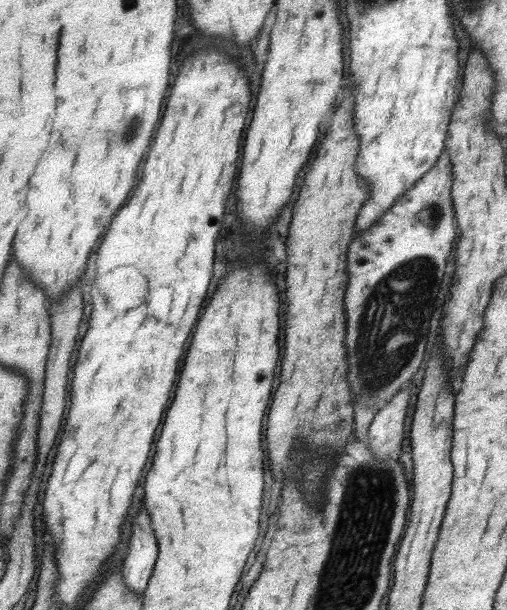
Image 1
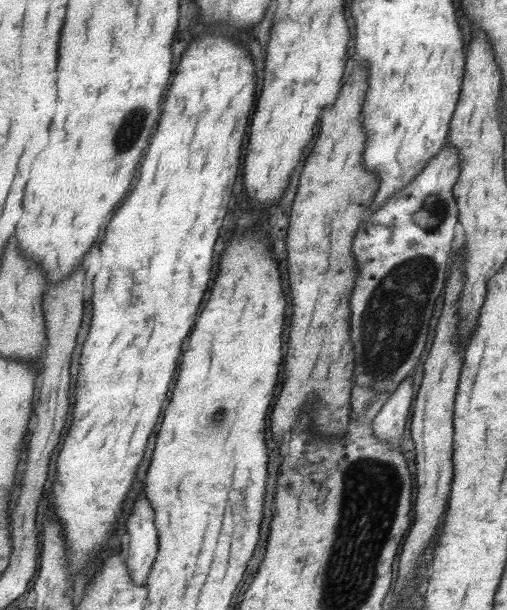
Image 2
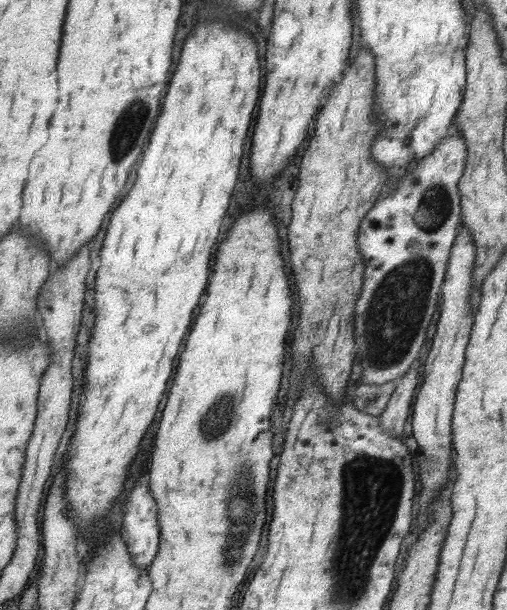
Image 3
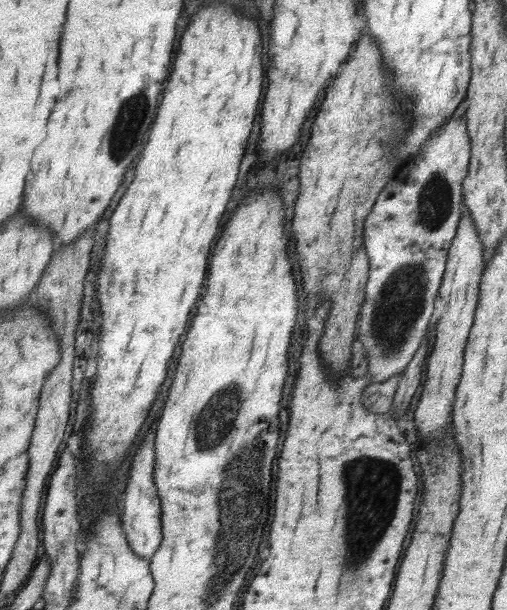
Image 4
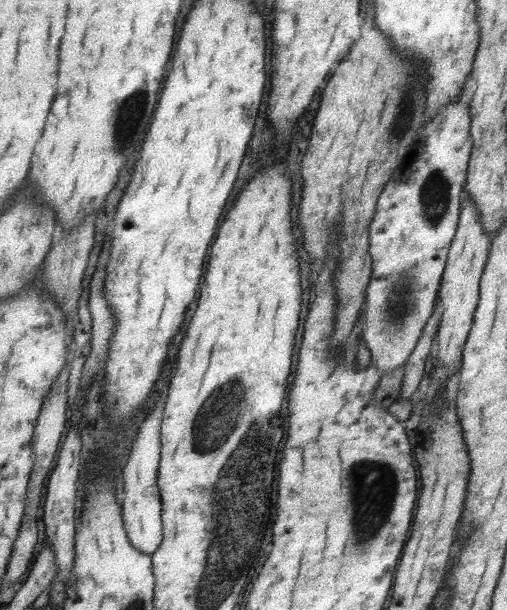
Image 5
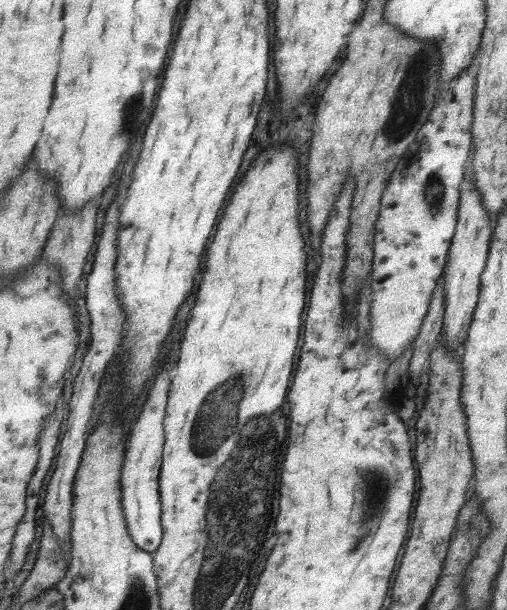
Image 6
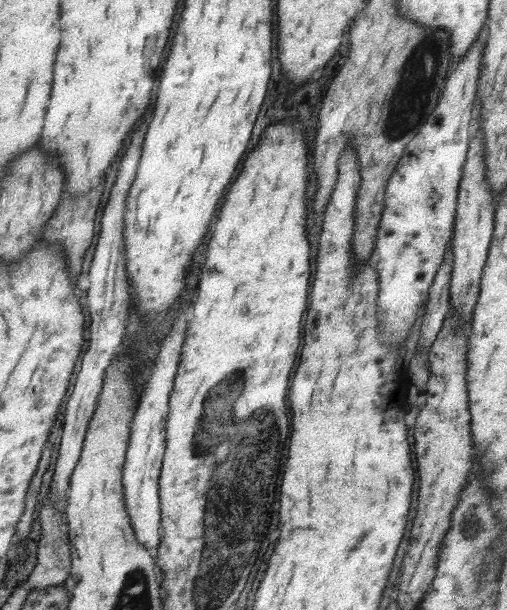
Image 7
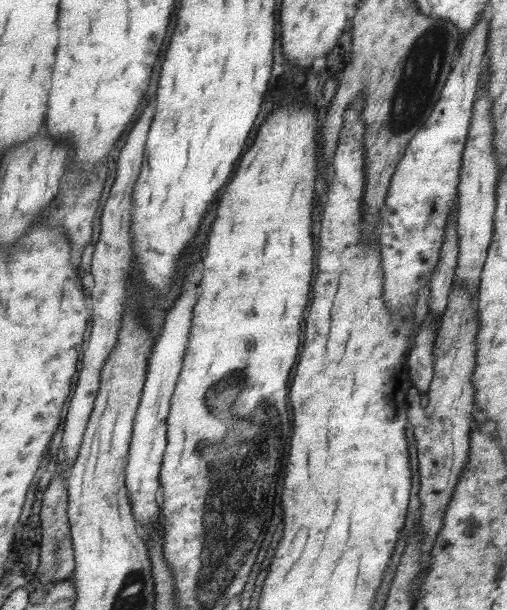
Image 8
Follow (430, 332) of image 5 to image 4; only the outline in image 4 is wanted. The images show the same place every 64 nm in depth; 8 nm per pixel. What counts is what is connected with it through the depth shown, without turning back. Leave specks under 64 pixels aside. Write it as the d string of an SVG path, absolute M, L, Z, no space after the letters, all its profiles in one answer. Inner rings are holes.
M428 340L419 346L419 351L416 351L414 358L408 363L408 366L401 372L400 381L392 408L398 408L398 410L407 410L418 390L418 386L422 384L422 370L424 370L424 360L428 356Z

